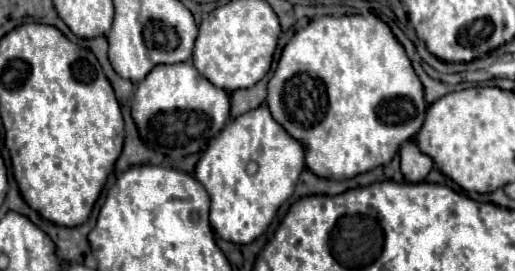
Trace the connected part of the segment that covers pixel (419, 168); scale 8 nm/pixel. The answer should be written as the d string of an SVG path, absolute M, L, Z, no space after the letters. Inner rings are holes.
M408 141L400 147L400 161L402 161L402 173L410 183L424 181L430 169L434 167L432 157L422 153L414 141Z

